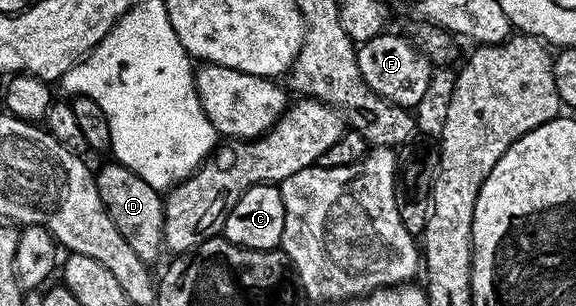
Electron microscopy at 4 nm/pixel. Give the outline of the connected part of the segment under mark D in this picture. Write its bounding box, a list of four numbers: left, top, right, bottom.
[95,162,165,262]

